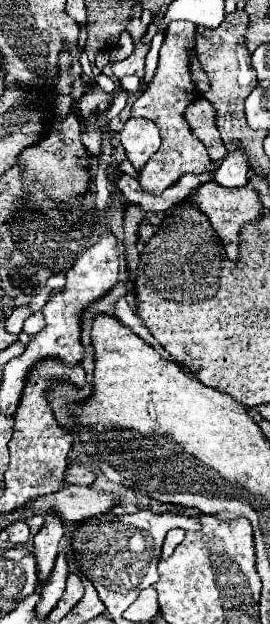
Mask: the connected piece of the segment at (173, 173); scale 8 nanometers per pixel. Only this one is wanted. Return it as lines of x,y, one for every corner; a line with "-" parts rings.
185,21
169,23
169,27
165,31
165,41
163,41
163,47
159,53
159,67
157,67
151,83
143,91
143,95
131,105
132,116
153,119
161,131
163,141
161,141
159,151
151,155
151,159
139,173
141,187
155,195
159,195
163,189
173,185
183,173
203,173
203,171
215,169
215,163
209,159
205,145
191,133
191,129
183,117
187,103
191,103
193,99
199,99
199,93
193,87
189,71
187,71
191,47
195,47
193,23
185,23

